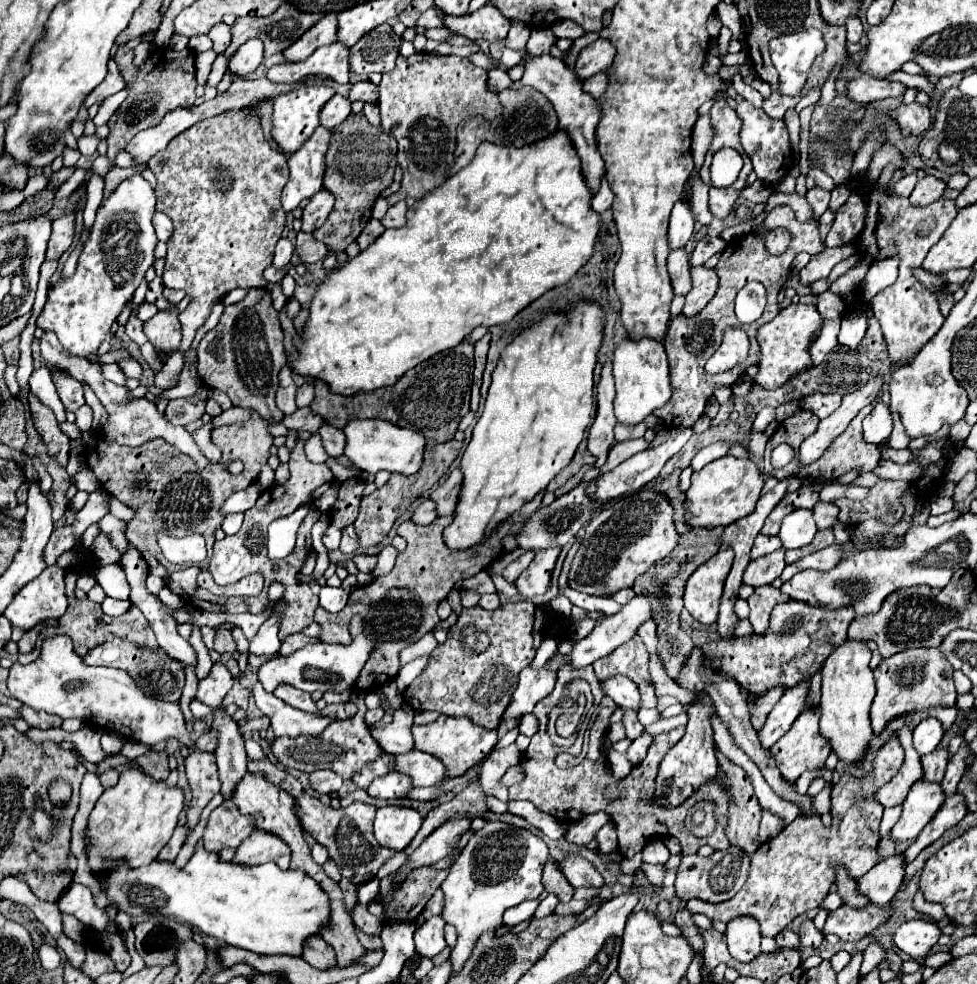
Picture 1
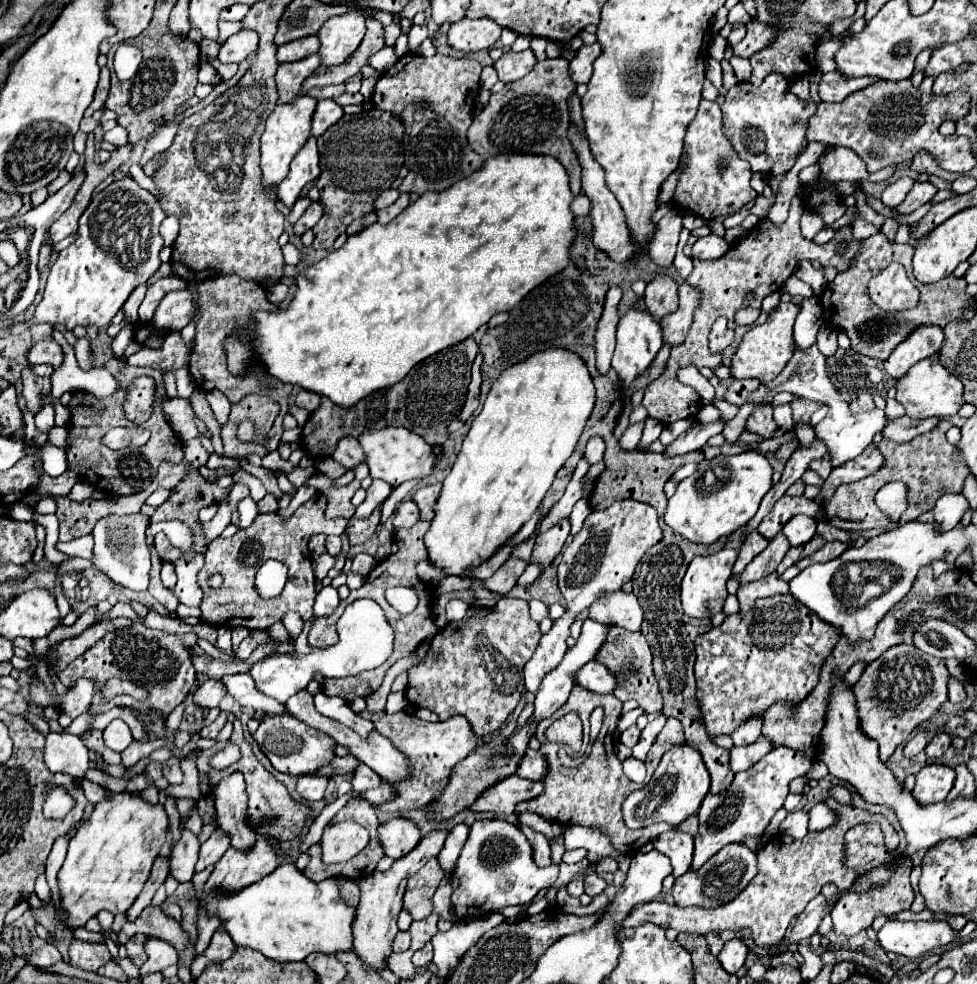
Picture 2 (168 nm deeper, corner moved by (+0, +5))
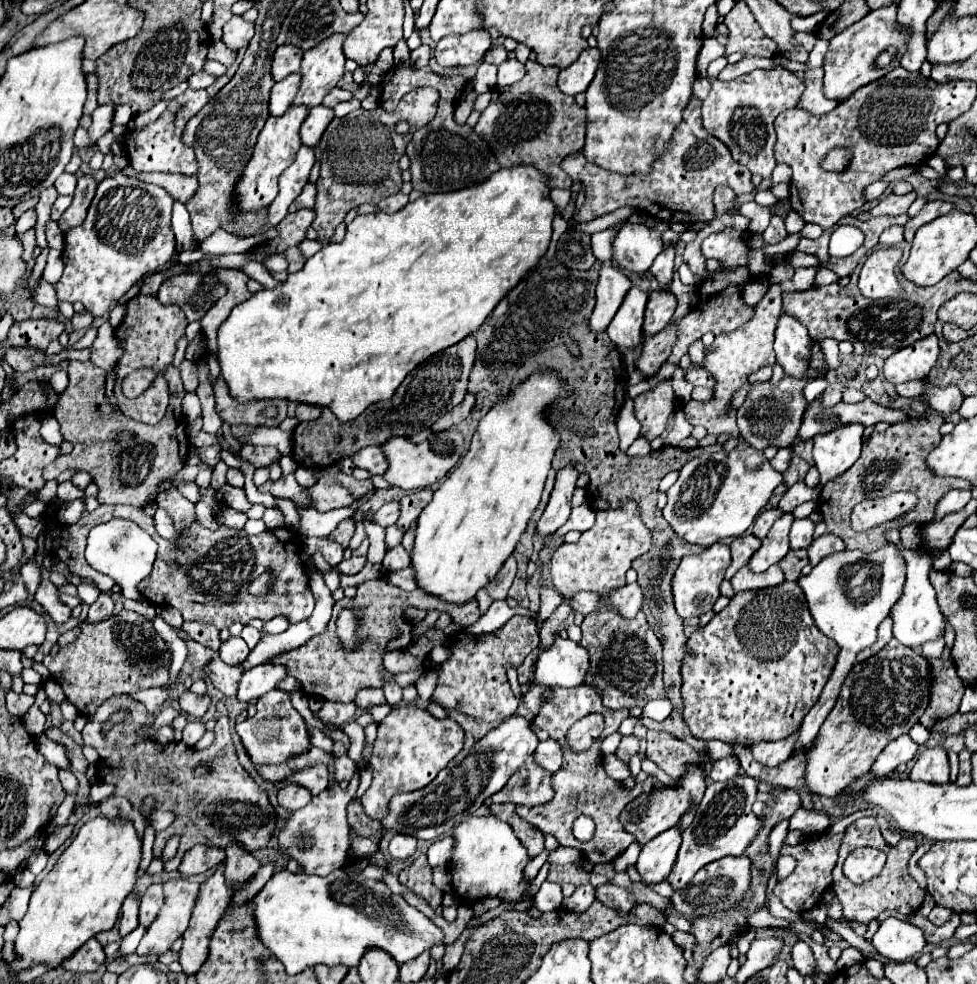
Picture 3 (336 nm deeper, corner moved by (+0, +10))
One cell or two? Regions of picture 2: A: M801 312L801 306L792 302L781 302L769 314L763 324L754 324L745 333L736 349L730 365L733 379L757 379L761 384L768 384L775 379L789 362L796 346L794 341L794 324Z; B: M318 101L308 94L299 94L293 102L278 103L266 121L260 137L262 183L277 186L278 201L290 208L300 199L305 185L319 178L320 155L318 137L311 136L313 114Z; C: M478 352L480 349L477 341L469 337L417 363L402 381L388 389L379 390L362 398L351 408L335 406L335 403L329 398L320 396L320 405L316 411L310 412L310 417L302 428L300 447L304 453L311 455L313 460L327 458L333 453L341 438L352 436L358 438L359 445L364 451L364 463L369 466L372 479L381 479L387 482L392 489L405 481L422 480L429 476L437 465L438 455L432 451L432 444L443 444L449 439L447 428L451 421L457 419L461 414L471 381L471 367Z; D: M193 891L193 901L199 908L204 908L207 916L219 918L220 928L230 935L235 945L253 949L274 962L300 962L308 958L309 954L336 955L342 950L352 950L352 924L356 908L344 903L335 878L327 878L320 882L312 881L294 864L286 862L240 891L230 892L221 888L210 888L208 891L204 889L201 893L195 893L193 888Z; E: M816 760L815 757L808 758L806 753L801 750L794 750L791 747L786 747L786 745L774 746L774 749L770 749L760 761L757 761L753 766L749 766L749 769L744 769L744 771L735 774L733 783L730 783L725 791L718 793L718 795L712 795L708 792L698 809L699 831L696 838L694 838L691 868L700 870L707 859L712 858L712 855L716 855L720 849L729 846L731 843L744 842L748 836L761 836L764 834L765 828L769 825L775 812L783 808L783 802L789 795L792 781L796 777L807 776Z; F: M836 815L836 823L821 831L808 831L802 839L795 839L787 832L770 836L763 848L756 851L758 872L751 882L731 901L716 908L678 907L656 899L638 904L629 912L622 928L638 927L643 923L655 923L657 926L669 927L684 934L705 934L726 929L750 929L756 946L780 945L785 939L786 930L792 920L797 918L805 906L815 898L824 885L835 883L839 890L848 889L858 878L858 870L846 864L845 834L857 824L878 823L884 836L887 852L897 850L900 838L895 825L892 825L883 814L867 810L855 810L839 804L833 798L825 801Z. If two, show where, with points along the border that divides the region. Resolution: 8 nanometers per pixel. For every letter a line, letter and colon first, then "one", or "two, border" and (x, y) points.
A: one
B: two, border (310, 135), (290, 161), (288, 173), (278, 183), (278, 186)
C: two, border (358, 437), (366, 429), (379, 429), (392, 425), (404, 426), (413, 430), (431, 444)
D: one
E: one
F: one

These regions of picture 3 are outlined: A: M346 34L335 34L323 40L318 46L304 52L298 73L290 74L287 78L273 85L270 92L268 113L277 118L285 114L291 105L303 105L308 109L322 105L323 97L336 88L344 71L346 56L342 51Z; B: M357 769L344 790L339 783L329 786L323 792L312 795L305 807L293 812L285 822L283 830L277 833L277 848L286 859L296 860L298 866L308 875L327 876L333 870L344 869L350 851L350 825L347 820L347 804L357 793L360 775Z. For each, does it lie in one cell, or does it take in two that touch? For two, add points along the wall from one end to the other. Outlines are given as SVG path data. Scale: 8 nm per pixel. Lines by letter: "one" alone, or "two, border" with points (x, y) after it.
A: two, border (298, 72), (300, 80), (296, 94), (292, 99), (292, 104)
B: one

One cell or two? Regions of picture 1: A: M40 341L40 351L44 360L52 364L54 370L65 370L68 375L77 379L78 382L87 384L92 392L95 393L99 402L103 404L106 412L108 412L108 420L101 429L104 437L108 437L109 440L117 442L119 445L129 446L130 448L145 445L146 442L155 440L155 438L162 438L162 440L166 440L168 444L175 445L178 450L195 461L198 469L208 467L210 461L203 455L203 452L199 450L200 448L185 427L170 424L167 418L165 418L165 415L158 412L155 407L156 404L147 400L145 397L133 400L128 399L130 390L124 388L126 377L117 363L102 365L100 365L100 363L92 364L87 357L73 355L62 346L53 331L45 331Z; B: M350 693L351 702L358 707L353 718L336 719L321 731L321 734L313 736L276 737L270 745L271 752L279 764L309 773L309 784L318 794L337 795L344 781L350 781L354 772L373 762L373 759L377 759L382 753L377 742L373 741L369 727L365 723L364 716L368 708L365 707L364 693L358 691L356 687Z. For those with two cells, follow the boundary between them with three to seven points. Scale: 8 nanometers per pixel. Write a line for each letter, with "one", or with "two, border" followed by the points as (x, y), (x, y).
A: two, border (101, 365), (100, 371), (106, 379), (123, 386)
B: two, border (309, 773), (314, 769), (325, 768), (334, 771), (343, 781)

